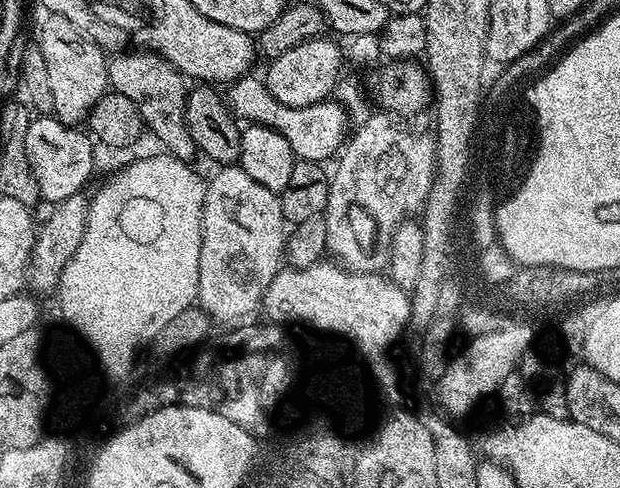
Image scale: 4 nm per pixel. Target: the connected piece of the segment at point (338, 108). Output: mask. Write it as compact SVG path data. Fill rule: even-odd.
M253 73L242 75L240 79L228 84L229 110L238 120L246 119L244 121L246 124L275 129L275 133L279 133L279 137L285 138L287 145L291 145L293 154L298 160L305 159L308 162L324 164L325 159L332 160L340 152L351 127L350 118L341 103L326 101L306 107L283 105L275 101L275 97L271 97L264 78L257 76L256 79L255 76Z

